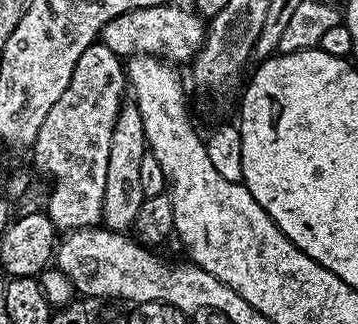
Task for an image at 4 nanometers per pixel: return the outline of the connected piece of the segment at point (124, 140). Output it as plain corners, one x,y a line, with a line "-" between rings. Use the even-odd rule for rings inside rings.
125,100
117,114
115,128
111,132
111,153
107,155
107,186
103,188
103,212
101,222
110,230
128,231
134,225
140,206
145,201
143,184
139,180
139,164
147,152
143,116
136,102

